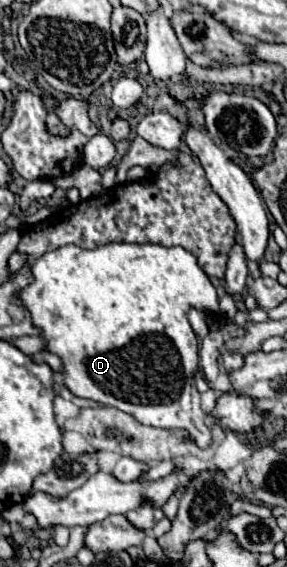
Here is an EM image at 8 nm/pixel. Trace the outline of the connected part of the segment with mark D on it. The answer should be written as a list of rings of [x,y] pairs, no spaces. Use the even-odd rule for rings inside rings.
[[[69,244],[69,246],[61,246],[53,252],[47,252],[45,256],[41,256],[33,268],[31,268],[35,280],[33,284],[29,284],[23,292],[21,292],[21,298],[23,298],[23,304],[25,308],[31,312],[31,318],[33,318],[33,324],[37,328],[43,330],[43,336],[45,340],[49,342],[49,352],[57,354],[61,360],[63,360],[63,382],[65,386],[75,394],[75,396],[81,396],[81,398],[91,398],[99,404],[105,404],[105,406],[115,406],[131,416],[135,416],[141,424],[147,424],[147,426],[155,426],[155,428],[165,428],[165,430],[171,430],[171,428],[183,428],[187,430],[193,438],[195,438],[195,444],[199,448],[209,448],[211,446],[211,430],[209,426],[203,422],[203,410],[201,410],[201,400],[199,400],[199,392],[195,388],[195,370],[197,370],[197,350],[199,350],[199,342],[197,342],[197,336],[187,320],[187,312],[191,308],[195,310],[201,310],[201,312],[219,312],[219,300],[217,300],[217,292],[215,292],[215,286],[211,284],[209,276],[201,270],[201,266],[197,264],[197,258],[187,252],[185,248],[165,248],[165,246],[159,246],[159,244],[105,244],[105,246],[99,246],[95,250],[83,250],[75,244]]]

